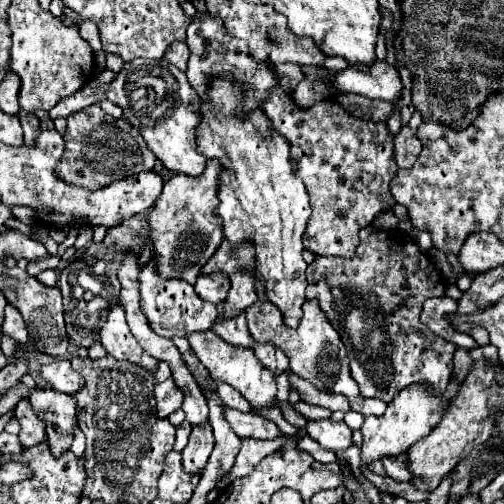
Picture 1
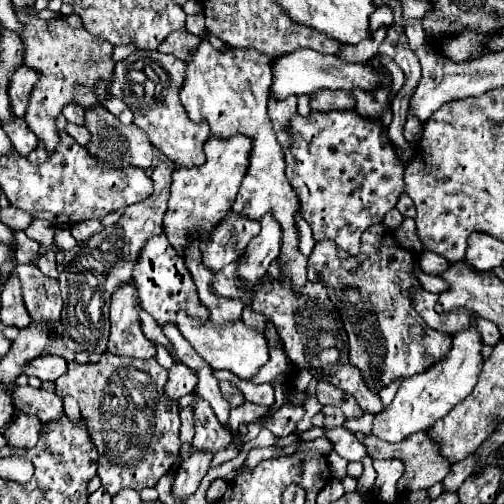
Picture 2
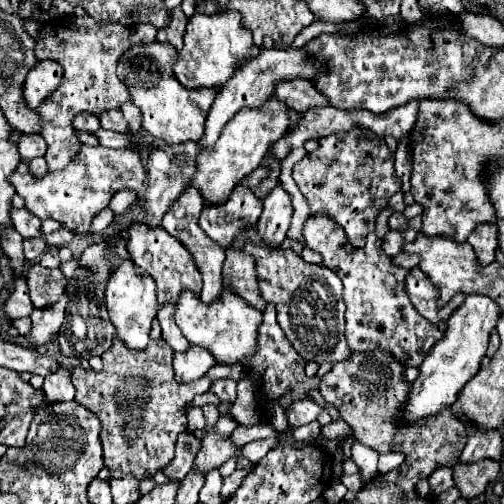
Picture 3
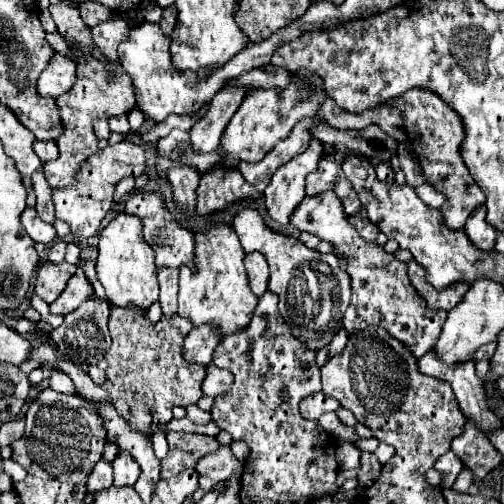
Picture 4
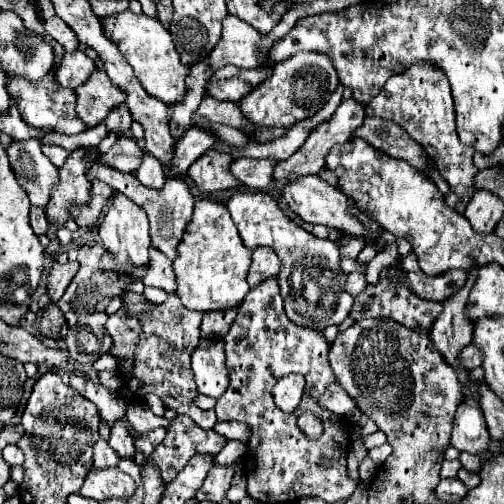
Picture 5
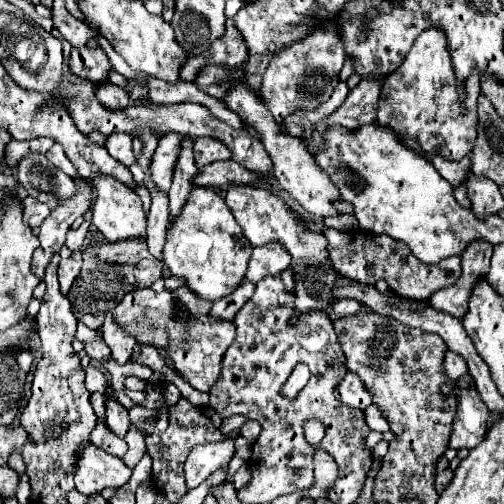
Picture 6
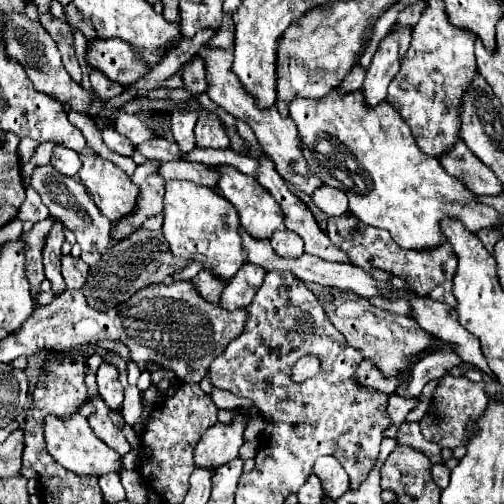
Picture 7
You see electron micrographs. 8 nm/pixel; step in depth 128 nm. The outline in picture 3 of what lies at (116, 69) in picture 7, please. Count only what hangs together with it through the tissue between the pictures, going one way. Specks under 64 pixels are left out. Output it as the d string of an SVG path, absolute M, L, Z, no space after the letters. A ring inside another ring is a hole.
M40 60L26 76L24 82L24 100L30 108L38 108L52 88L58 88L62 76L60 64L54 64L54 60Z

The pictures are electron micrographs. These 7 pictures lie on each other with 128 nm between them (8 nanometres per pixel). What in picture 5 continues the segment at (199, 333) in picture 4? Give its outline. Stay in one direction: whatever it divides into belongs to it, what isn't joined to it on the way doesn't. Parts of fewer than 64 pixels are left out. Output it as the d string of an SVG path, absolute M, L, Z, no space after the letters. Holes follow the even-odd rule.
M228 308L228 312L204 312L202 318L202 336L226 336L230 324L236 318L238 308Z

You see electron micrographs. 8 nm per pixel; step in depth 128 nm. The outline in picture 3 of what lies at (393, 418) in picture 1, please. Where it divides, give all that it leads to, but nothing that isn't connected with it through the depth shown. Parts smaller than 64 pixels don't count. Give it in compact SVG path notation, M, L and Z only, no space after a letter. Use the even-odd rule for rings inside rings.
M466 296L464 304L456 312L452 312L446 334L440 338L436 346L432 346L432 352L428 352L426 360L420 364L420 376L412 382L412 390L404 406L402 420L412 422L438 414L440 408L456 402L460 388L464 388L464 384L480 370L480 360L486 354L490 332L496 328L500 314L500 306L490 296Z

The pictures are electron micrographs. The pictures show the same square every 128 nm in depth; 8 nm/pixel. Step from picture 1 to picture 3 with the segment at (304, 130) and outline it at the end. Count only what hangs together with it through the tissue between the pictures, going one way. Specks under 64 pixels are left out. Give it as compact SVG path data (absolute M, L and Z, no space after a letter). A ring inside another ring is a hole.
M358 128L320 138L320 148L306 154L292 168L292 178L308 200L310 212L326 212L330 218L334 218L344 228L348 242L356 248L364 248L366 236L374 230L376 216L380 214L382 204L388 206L390 196L402 186L400 178L394 172L394 156L390 154L384 138L372 136L372 132L364 132ZM356 146L364 146L364 154L360 154ZM384 194L386 198L382 198ZM362 202L364 212L358 212L362 208Z

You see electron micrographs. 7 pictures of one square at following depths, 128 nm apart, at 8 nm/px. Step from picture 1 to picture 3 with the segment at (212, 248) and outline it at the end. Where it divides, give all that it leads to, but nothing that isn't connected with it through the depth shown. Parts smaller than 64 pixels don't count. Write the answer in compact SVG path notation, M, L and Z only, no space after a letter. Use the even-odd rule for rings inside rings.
M268 98L260 108L242 108L222 130L220 138L212 148L204 148L198 158L198 172L192 176L190 184L202 190L202 196L208 204L222 204L232 188L242 182L254 168L260 166L268 150L280 140L280 136L286 134L290 116L288 104L282 104L282 100Z

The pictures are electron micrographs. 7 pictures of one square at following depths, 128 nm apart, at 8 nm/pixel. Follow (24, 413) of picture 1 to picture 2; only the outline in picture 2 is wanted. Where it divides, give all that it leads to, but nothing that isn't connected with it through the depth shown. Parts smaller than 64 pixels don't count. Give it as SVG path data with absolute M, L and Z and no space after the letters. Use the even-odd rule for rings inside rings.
M18 414L4 430L4 438L10 448L32 448L38 442L38 432L42 424L36 420L36 416L30 414Z

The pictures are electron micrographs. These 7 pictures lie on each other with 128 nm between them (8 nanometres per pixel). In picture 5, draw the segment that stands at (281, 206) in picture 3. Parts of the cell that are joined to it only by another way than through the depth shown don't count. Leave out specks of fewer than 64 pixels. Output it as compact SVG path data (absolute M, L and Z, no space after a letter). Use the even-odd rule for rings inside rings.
M350 98L350 100L342 100L340 106L336 108L336 112L332 114L332 118L330 118L328 122L318 124L318 126L310 132L310 136L306 138L306 142L304 142L296 152L294 152L288 160L280 162L280 164L274 168L274 178L276 178L276 182L278 182L278 188L284 186L284 182L286 182L288 176L290 176L290 172L294 172L294 174L298 174L298 176L304 176L304 174L318 174L318 172L324 168L324 158L328 156L330 148L336 146L336 144L346 144L346 142L350 142L350 140L354 138L354 132L362 126L362 122L364 122L364 118L366 118L364 108L366 108L366 104L360 104L360 102L352 100L352 98Z

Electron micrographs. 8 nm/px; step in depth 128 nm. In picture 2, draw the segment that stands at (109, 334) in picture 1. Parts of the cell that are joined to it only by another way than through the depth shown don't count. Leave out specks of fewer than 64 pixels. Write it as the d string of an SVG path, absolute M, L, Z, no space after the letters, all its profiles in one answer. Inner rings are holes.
M124 282L112 294L110 302L110 340L108 352L134 358L154 358L154 344L140 332L140 302L132 282Z

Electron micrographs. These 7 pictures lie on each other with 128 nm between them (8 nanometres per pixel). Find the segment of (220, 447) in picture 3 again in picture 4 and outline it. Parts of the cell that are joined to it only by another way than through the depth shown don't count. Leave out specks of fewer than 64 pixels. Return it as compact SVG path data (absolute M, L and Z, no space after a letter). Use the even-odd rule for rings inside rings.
M222 446L220 450L198 460L196 470L200 474L200 488L204 492L208 492L216 484L226 482L232 476L242 476L242 468L244 468L244 464L232 456L230 448Z

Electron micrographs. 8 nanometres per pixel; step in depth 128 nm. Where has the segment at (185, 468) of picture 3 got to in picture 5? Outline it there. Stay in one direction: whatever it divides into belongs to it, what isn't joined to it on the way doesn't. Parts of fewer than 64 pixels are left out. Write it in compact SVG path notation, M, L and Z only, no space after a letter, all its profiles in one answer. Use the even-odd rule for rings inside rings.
M176 416L168 426L166 438L154 448L152 460L160 470L164 484L170 484L194 454L218 454L226 442L224 436L200 428L192 418Z

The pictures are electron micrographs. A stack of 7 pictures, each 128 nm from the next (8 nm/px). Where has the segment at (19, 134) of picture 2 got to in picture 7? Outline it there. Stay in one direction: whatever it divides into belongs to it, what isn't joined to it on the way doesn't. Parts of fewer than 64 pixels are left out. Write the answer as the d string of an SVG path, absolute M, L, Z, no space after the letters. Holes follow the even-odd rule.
M56 146L54 152L52 152L52 166L64 174L64 176L76 176L76 172L80 170L82 162L78 158L76 152L72 152L70 148L64 148L64 146Z

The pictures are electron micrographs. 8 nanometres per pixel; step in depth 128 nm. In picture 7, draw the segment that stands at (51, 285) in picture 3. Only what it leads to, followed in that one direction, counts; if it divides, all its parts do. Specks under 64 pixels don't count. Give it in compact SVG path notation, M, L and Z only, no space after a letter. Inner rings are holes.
M62 256L62 276L66 282L66 288L82 288L86 278L88 278L88 270L90 266L82 260L82 258L74 258L74 256Z

